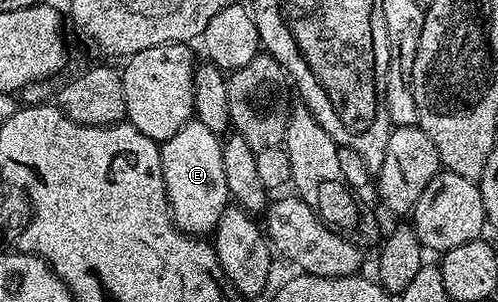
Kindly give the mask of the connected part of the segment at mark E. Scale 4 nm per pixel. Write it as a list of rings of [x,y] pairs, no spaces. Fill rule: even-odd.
[[[194,118],[161,144],[163,182],[169,199],[169,209],[178,228],[191,236],[208,237],[231,204],[227,174],[223,174],[222,143],[222,137],[218,133],[207,130],[203,122]]]

